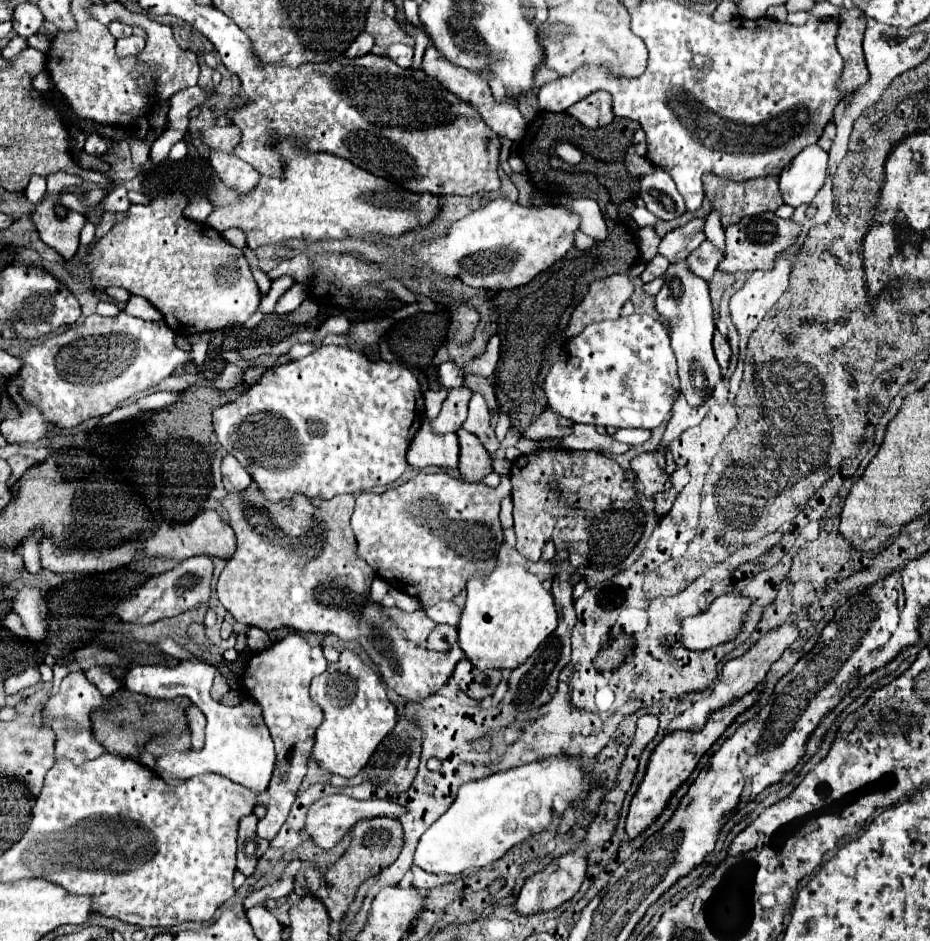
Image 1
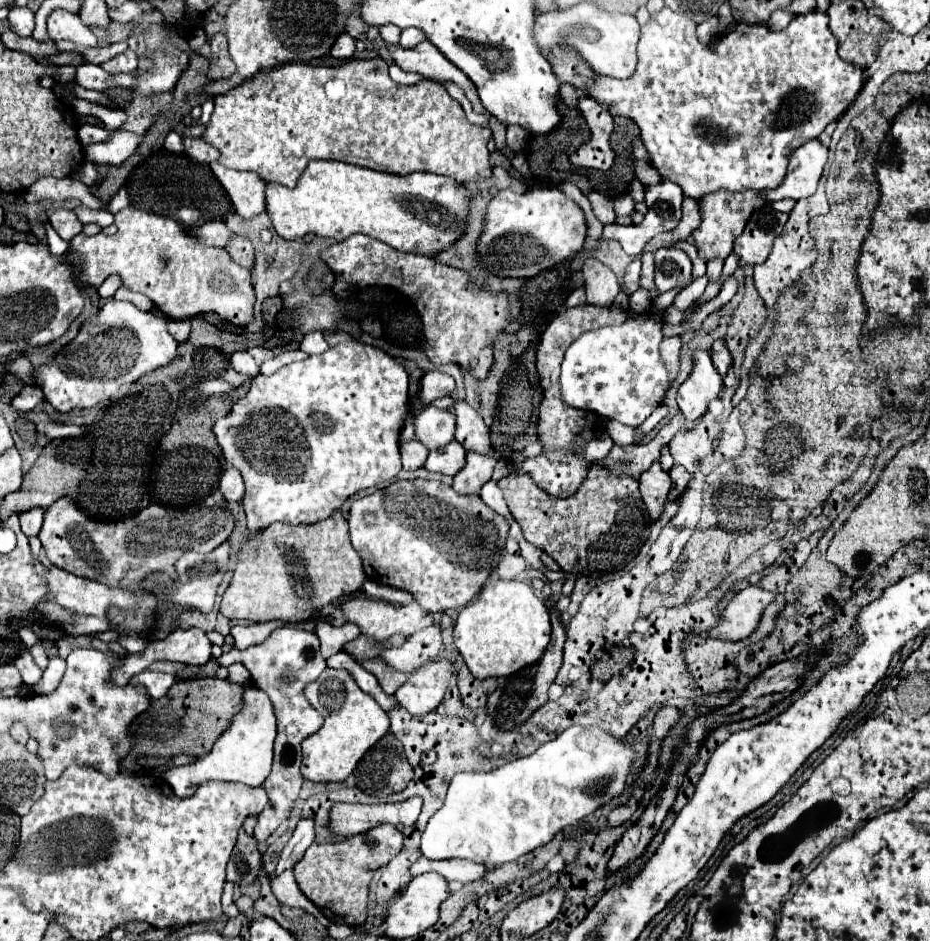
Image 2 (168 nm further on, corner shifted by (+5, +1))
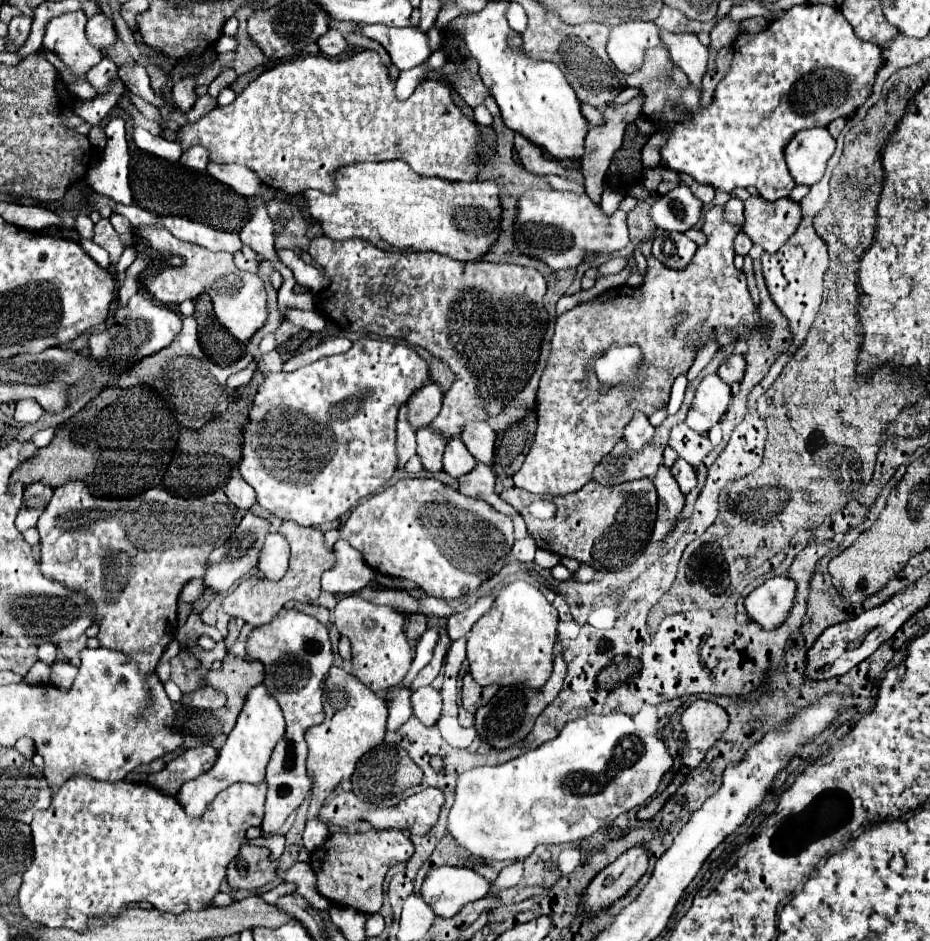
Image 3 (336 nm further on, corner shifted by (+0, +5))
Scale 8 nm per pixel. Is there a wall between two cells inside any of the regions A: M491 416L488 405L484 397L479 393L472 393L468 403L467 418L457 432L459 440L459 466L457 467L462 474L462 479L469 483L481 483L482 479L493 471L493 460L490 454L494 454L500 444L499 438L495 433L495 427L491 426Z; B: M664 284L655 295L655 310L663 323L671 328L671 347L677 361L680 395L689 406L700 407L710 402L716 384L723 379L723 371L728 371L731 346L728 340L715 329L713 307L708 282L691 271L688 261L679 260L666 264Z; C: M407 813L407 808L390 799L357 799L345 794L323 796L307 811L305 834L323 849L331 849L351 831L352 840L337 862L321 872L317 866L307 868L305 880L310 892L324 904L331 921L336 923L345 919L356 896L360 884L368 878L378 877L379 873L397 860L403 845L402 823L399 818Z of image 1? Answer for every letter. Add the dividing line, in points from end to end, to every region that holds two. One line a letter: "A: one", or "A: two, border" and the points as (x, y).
A: two, border (461, 427), (474, 434), (489, 454)
B: two, border (715, 329), (712, 334), (712, 348), (716, 363), (723, 370)
C: two, border (398, 819), (386, 816), (362, 819), (352, 831)

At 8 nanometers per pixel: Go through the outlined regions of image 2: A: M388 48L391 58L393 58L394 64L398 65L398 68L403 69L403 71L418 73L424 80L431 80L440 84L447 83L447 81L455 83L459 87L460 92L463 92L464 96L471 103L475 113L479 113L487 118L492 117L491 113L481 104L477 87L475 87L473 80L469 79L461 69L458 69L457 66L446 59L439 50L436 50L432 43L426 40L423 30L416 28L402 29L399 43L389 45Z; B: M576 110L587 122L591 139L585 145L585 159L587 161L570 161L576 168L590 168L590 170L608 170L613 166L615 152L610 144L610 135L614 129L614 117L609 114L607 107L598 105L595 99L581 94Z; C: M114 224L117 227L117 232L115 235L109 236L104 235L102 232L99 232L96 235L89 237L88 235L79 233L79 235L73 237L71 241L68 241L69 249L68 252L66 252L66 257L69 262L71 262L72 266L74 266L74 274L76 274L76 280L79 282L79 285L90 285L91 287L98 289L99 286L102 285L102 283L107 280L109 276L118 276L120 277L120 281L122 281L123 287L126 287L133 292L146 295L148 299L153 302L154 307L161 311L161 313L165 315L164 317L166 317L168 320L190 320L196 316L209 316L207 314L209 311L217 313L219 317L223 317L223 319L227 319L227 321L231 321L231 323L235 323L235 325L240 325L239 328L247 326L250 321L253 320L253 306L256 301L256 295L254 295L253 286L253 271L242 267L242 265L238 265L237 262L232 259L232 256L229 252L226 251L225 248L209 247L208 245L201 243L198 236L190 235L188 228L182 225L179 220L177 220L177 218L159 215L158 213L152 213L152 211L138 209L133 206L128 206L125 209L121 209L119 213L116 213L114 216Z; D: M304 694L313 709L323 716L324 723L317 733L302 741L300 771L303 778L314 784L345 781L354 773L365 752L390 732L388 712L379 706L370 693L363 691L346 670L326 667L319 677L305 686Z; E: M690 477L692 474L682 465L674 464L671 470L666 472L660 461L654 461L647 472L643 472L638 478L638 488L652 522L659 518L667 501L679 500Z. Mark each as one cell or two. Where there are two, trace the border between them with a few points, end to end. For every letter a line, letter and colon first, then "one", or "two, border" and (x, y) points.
A: two, border (426, 40), (410, 48), (403, 48), (397, 44)
B: one
C: one
D: one
E: two, border (668, 472), (671, 481), (671, 486), (667, 493), (668, 500)

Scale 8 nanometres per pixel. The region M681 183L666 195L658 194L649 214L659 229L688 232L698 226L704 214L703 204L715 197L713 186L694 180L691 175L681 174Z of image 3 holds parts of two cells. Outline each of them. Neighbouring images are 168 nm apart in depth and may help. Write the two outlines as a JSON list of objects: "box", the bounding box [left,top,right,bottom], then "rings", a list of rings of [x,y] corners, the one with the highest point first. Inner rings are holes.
[{"box":[680,174,715,204],"rings":[[[681,174],[680,175],[681,183],[684,183],[686,187],[690,188],[693,195],[697,199],[700,199],[702,204],[707,204],[712,201],[715,197],[715,190],[713,186],[705,185],[704,183],[699,183],[694,180],[691,175],[688,174]]]},{"box":[649,183,704,232],"rings":[[[680,183],[668,194],[658,194],[649,214],[655,227],[659,229],[688,232],[698,226],[704,210],[700,199],[693,195],[689,187]]]}]

